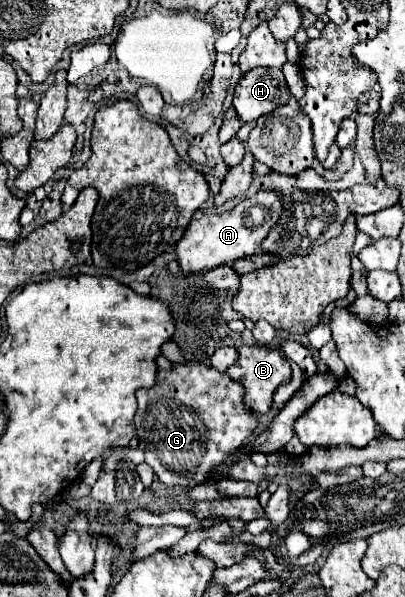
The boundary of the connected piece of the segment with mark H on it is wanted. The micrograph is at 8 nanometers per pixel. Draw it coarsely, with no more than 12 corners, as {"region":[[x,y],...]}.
{"region":[[281,69],[249,71],[233,93],[241,123],[291,99]]}

